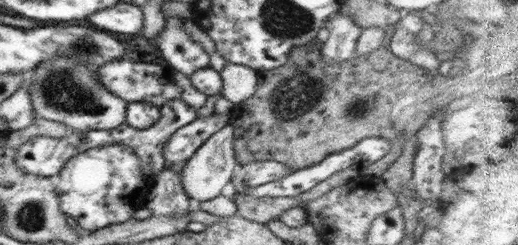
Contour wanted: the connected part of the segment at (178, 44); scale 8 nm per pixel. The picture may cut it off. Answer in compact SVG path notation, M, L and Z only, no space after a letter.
M177 16L165 20L154 45L159 48L169 66L191 76L191 73L210 66L210 55L185 31L184 20Z

